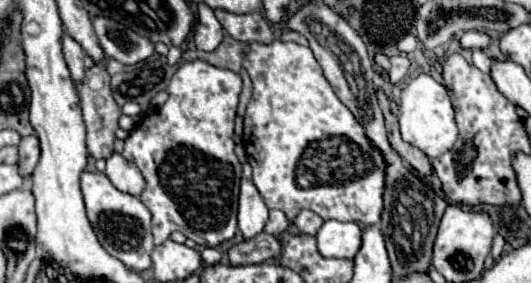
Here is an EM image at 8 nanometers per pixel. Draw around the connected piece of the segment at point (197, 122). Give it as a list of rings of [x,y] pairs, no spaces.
[[[191,61],[191,63],[183,63],[177,73],[173,75],[169,87],[167,87],[169,99],[163,107],[153,109],[151,113],[147,113],[143,117],[143,121],[129,133],[129,137],[125,139],[125,149],[123,149],[123,157],[133,161],[139,171],[145,177],[145,191],[141,193],[141,201],[145,203],[145,207],[151,211],[153,215],[153,237],[155,237],[155,245],[163,243],[169,239],[169,235],[173,231],[183,233],[187,239],[193,239],[199,247],[217,247],[225,241],[231,241],[235,237],[237,231],[237,197],[239,197],[239,181],[241,181],[241,163],[233,151],[235,143],[233,143],[233,121],[237,115],[237,103],[239,103],[239,93],[241,93],[241,77],[229,69],[219,69],[213,65],[207,65],[205,61]]]

